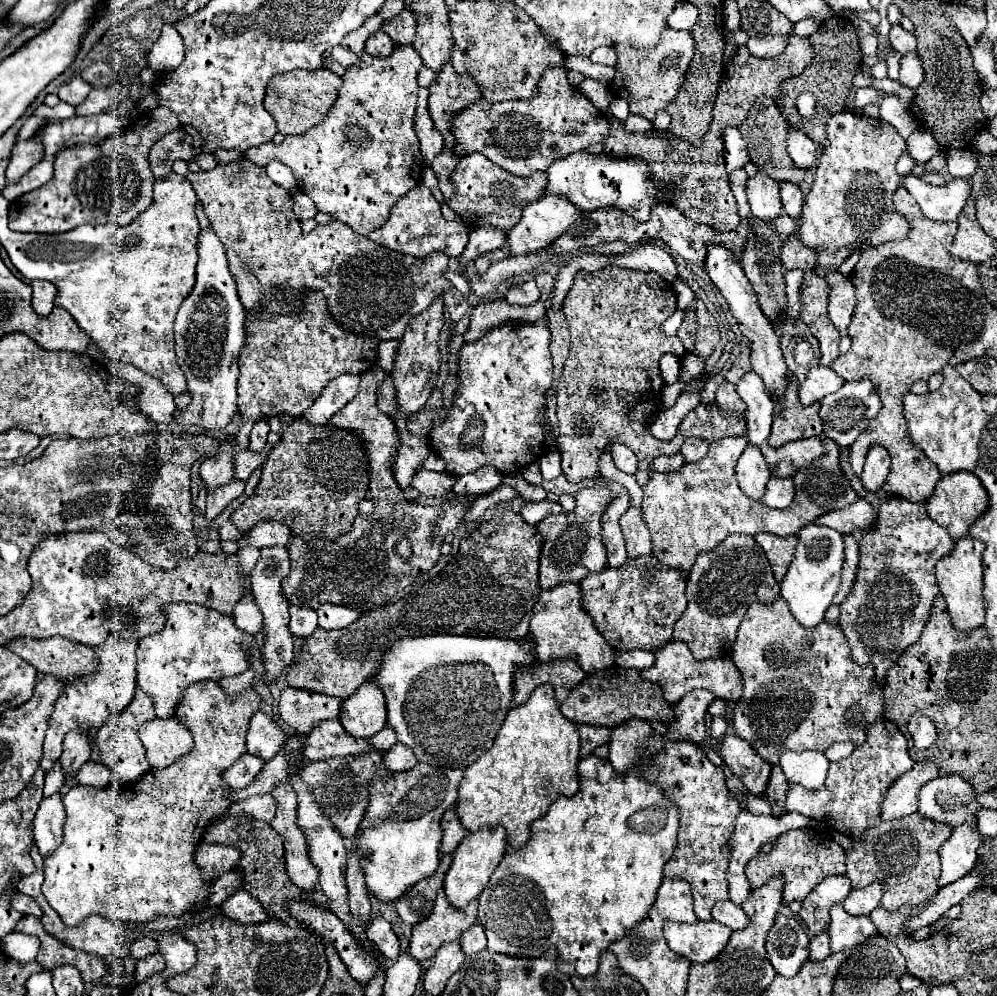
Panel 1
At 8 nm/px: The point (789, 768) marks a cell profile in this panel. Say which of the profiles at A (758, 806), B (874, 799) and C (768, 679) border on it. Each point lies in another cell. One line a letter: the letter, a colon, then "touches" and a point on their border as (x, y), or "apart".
A: apart
B: touches (813, 789)
C: touches (799, 751)

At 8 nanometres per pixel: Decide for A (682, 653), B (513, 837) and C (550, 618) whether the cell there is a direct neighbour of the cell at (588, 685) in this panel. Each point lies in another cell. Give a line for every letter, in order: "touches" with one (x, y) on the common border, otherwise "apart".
A: touches (658, 685)
B: touches (566, 716)
C: touches (600, 670)

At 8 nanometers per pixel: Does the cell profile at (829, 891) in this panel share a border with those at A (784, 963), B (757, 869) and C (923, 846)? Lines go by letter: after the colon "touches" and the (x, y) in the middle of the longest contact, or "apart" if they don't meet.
A: touches (803, 924)
B: touches (820, 882)
C: touches (849, 880)

